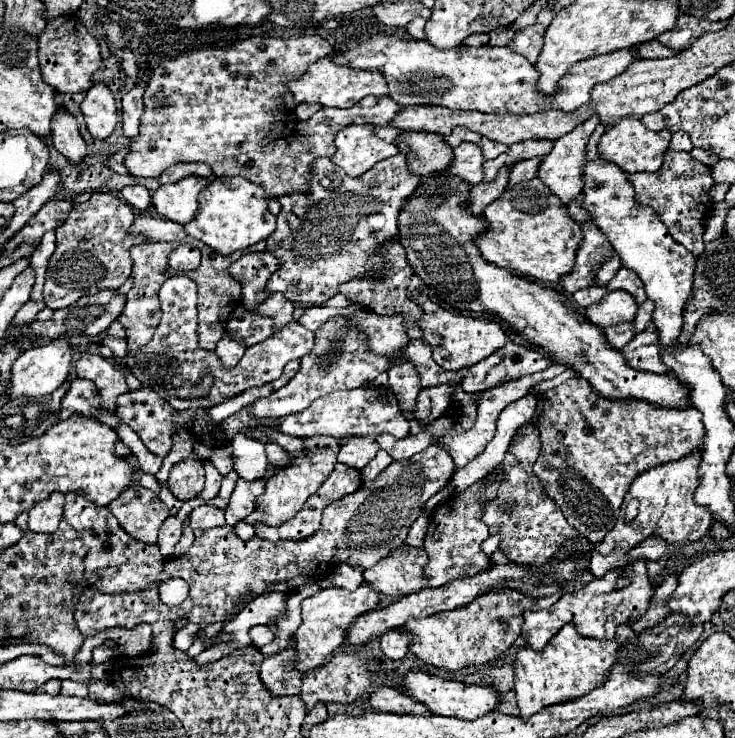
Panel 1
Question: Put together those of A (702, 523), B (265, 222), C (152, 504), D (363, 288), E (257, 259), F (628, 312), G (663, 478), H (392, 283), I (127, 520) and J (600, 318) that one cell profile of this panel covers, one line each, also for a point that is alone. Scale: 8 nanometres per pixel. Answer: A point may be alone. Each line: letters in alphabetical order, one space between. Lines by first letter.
A G
B
C I
D H
E
F J

